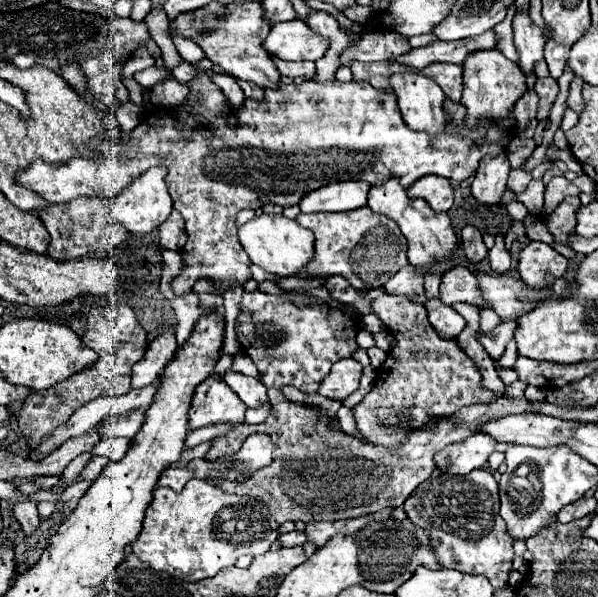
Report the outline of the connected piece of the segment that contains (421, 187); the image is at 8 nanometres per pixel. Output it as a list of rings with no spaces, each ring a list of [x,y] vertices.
[[[436,175],[420,177],[418,181],[414,181],[408,187],[408,195],[410,197],[422,197],[422,199],[426,199],[428,205],[436,213],[450,211],[450,207],[454,203],[454,191],[452,191],[450,181],[444,179],[444,177],[436,177]]]

